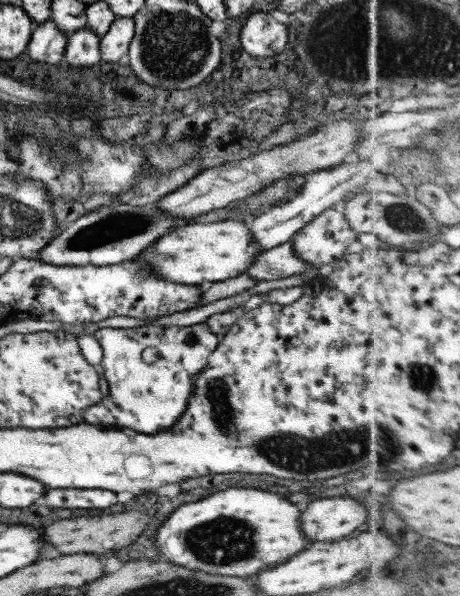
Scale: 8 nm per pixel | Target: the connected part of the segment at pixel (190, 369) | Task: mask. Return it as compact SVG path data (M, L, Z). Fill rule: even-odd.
M206 322L190 326L155 326L141 325L132 328L97 329L93 333L102 350L100 366L107 382L107 394L95 404L83 410L83 423L90 425L106 425L107 427L131 428L139 434L157 434L171 428L177 418L185 412L189 396L195 386L197 374L201 374L207 358L211 356L219 338L209 330ZM191 334L192 343L186 343L185 337Z

